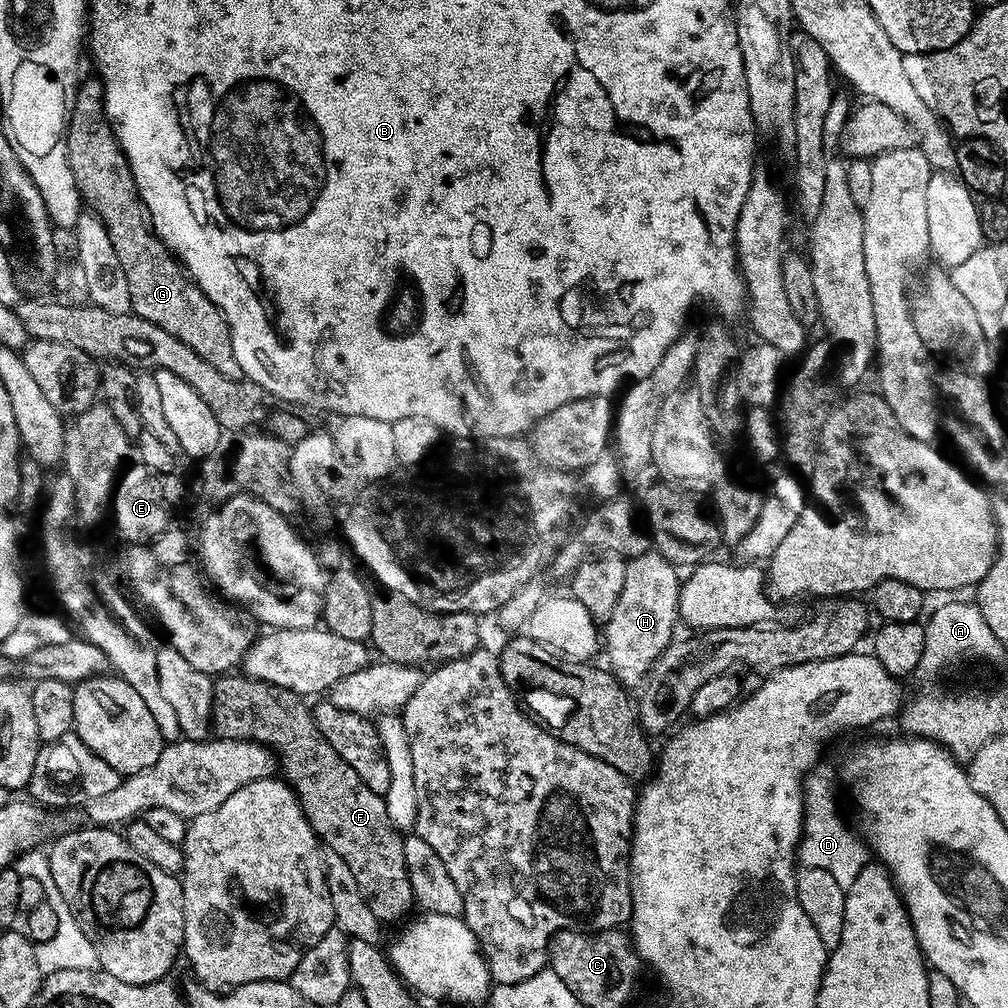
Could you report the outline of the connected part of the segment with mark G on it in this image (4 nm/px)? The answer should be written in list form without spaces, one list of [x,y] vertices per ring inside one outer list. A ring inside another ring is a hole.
[[[99,78],[79,81],[70,100],[68,113],[68,161],[81,201],[90,203],[91,211],[105,224],[111,245],[118,254],[119,265],[126,274],[130,290],[131,311],[154,322],[167,333],[190,346],[199,358],[214,366],[226,379],[245,379],[238,358],[234,358],[234,342],[220,313],[220,307],[204,291],[192,283],[183,264],[156,237],[152,221],[144,211],[144,203],[136,189],[128,159],[116,140],[112,124],[104,113],[104,87]]]

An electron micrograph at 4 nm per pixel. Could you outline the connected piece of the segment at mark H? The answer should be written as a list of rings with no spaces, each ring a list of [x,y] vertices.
[[[647,550],[640,557],[629,559],[626,564],[626,582],[622,582],[622,594],[618,594],[618,606],[614,606],[614,614],[603,625],[602,640],[608,643],[607,667],[620,681],[624,688],[636,690],[645,683],[652,671],[652,664],[666,650],[666,646],[674,639],[676,624],[678,625],[678,609],[680,606],[681,577],[676,577],[678,568],[655,550]]]

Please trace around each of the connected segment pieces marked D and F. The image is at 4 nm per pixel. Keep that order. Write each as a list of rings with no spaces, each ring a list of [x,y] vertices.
[[[822,760],[818,764],[815,765],[811,769],[811,771],[808,772],[808,775],[804,778],[804,830],[803,834],[800,838],[800,844],[797,848],[797,859],[799,860],[799,863],[805,867],[805,868],[814,868],[814,869],[820,869],[820,870],[826,870],[828,874],[832,874],[834,879],[838,882],[840,887],[847,890],[854,884],[854,880],[858,878],[858,874],[861,873],[861,870],[865,867],[865,865],[868,863],[870,858],[870,850],[867,846],[867,843],[860,837],[860,839],[856,836],[855,832],[851,830],[851,828],[844,822],[839,810],[838,810],[838,800],[836,798],[836,784],[837,784],[837,776],[838,772],[837,769],[832,765],[832,767],[827,763],[826,760]]]
[[[245,674],[236,675],[221,675],[212,685],[215,735],[222,740],[252,740],[278,750],[279,771],[299,796],[302,810],[321,845],[350,866],[365,904],[379,921],[388,925],[402,919],[414,908],[411,880],[403,857],[405,837],[390,822],[384,797],[362,783],[354,766],[342,762],[342,754],[326,742],[300,694]]]

